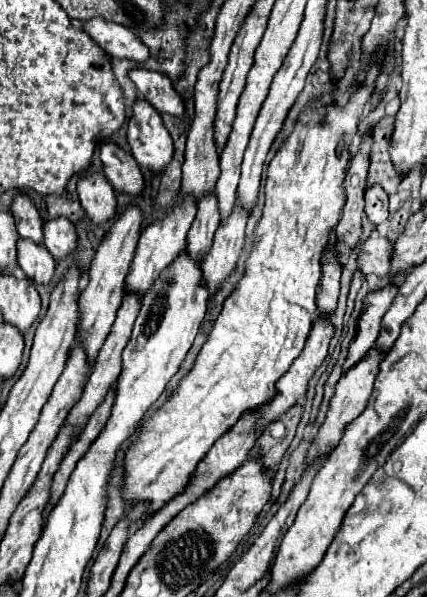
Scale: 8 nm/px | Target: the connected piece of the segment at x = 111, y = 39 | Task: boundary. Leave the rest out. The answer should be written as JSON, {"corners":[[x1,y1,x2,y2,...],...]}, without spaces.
{"corners":[[90,20,90,24,82,24,82,28,112,58,126,58,138,64,144,64,150,58,148,46,128,28,122,28,118,24,106,24,106,20]]}

